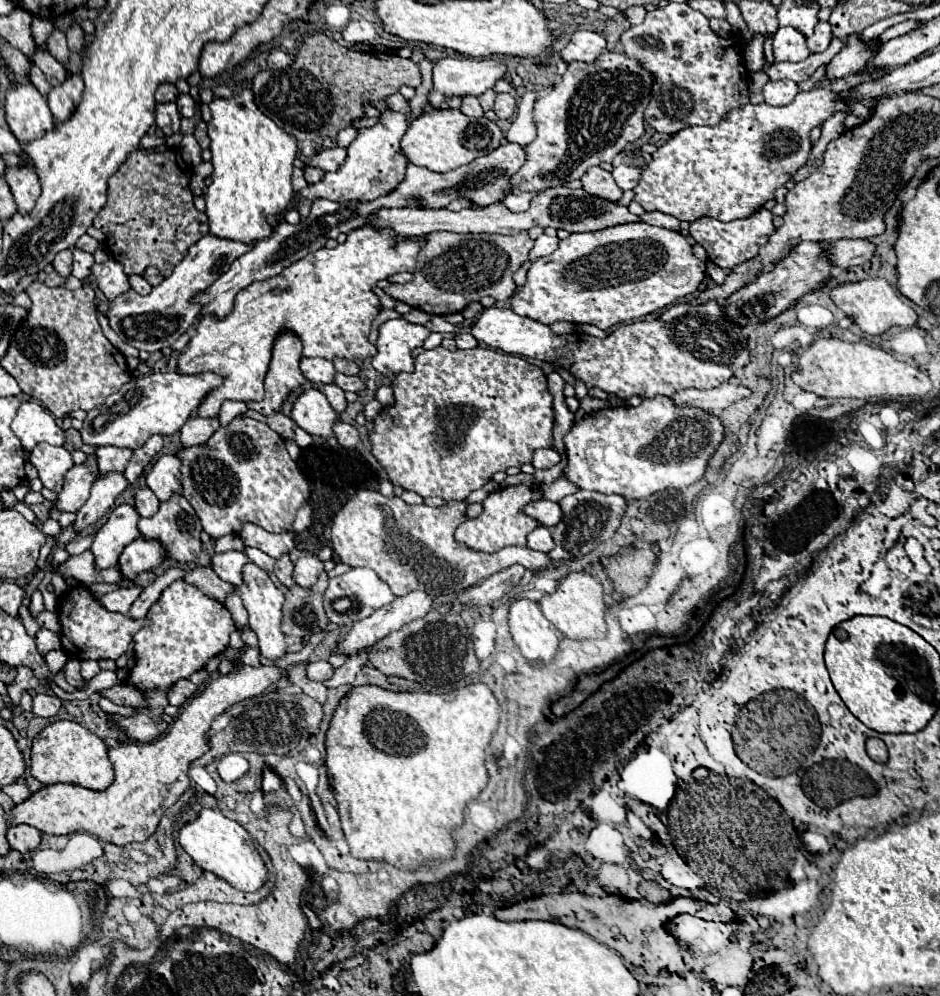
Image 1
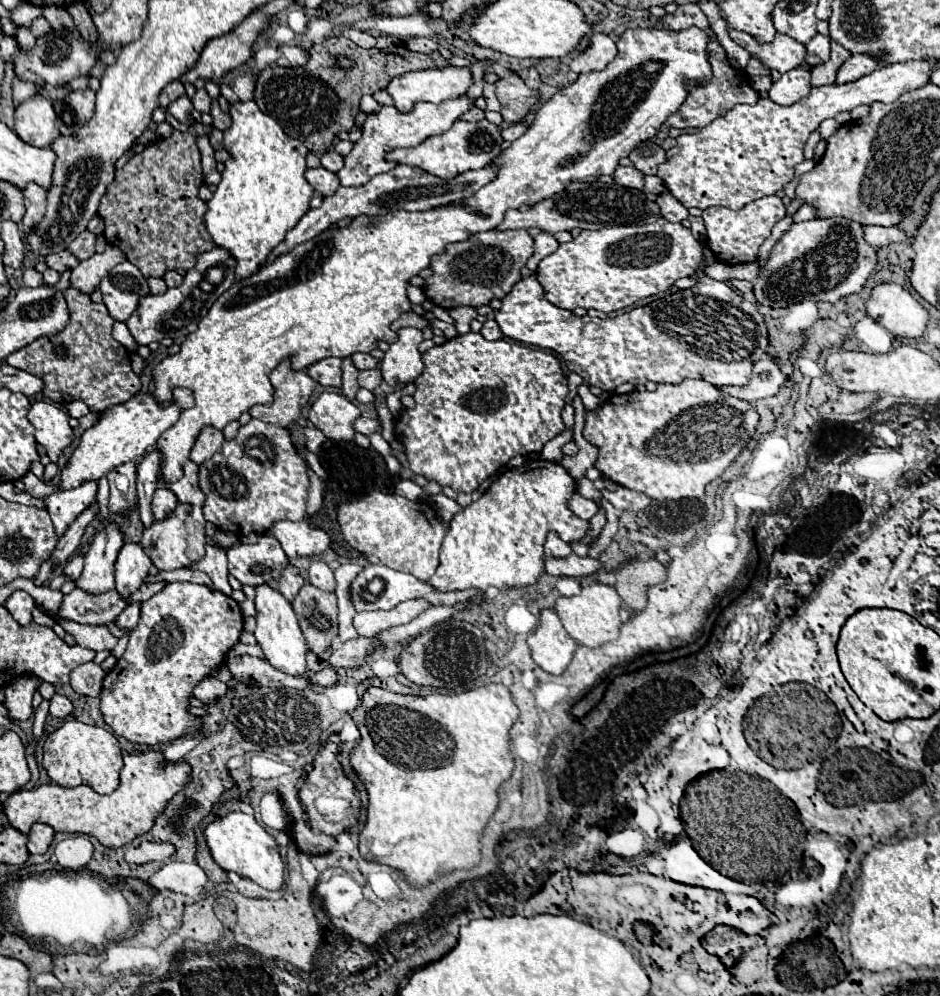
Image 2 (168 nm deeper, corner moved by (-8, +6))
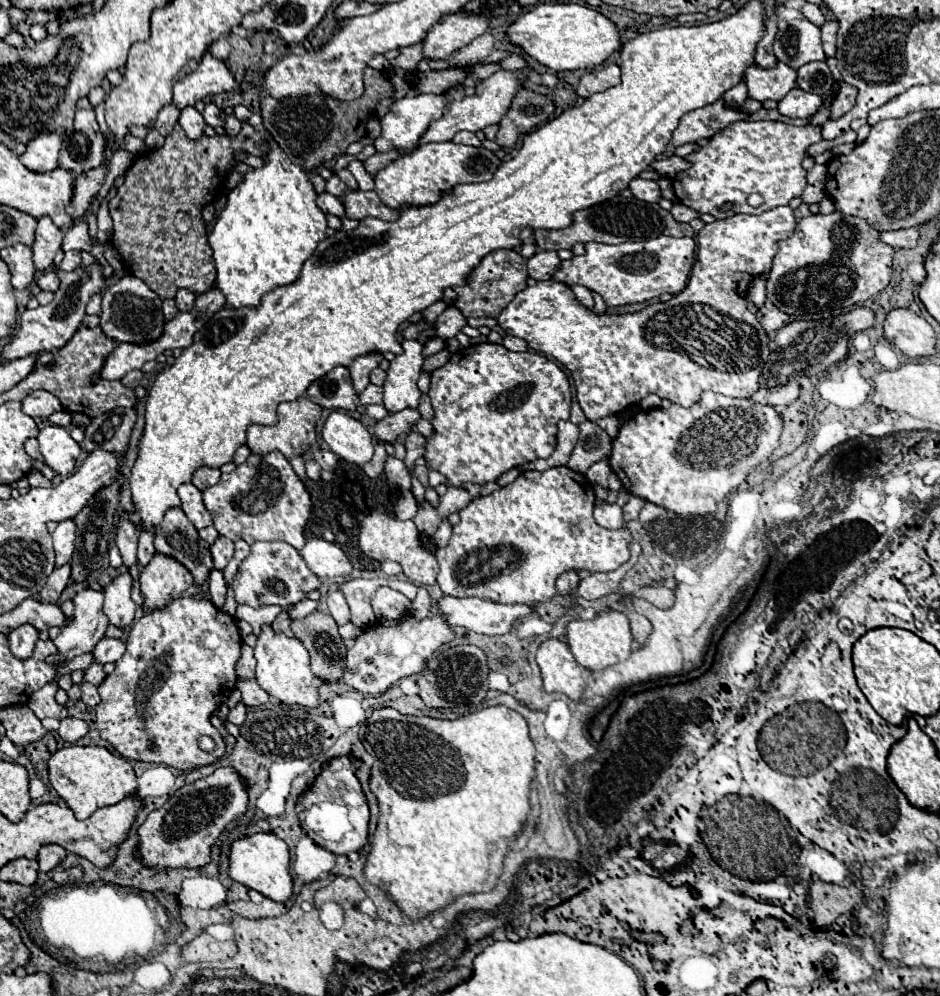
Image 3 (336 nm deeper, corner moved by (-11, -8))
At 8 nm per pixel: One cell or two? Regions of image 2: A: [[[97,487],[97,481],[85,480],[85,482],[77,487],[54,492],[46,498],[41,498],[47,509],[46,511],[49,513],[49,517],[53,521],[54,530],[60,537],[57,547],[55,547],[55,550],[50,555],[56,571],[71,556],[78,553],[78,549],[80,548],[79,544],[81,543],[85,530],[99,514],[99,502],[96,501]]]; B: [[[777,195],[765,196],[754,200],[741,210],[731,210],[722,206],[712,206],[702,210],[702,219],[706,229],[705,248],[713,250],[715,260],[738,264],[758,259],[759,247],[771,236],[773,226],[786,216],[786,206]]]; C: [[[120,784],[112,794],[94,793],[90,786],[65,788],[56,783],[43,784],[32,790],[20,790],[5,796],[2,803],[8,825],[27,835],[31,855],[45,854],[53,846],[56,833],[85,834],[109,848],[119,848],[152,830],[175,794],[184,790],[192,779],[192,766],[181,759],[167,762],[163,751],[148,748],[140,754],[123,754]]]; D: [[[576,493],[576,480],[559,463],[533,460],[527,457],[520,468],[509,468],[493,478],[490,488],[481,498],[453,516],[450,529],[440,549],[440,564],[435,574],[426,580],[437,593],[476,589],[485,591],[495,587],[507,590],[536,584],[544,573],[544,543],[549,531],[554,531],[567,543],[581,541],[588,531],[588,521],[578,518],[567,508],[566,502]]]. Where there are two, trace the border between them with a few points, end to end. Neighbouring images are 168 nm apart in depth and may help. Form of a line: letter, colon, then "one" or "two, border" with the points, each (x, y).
A: two, border (95, 501), (66, 528), (60, 537)
B: one
C: two, border (56, 832), (47, 823), (36, 821), (30, 827), (27, 834)
D: one

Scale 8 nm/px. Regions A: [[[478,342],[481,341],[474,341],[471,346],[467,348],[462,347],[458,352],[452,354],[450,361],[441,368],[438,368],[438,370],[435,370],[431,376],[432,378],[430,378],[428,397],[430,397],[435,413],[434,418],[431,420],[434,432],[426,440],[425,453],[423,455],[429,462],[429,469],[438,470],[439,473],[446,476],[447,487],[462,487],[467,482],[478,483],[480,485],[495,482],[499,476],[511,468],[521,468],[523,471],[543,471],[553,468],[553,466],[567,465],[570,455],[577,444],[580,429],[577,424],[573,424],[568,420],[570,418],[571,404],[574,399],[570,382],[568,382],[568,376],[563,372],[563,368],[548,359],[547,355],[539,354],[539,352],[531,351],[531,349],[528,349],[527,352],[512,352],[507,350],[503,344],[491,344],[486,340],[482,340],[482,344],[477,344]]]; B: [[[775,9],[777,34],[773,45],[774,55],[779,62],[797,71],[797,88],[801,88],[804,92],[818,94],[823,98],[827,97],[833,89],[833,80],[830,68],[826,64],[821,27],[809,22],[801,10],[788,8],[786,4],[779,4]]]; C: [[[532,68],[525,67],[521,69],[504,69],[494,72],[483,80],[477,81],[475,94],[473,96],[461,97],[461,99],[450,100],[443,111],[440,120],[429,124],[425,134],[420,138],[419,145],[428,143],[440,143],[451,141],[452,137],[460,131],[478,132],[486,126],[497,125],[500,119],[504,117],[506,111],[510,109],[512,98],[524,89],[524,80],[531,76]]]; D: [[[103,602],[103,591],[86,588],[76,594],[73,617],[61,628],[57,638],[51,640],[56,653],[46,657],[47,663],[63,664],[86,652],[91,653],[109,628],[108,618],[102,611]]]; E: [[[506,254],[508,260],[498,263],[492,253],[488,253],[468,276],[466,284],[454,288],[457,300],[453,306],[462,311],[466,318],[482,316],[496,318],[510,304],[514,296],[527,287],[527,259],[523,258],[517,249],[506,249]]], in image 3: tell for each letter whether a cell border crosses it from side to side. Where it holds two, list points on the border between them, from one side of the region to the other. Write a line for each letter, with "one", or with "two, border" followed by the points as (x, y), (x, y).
A: two, border (567, 419), (561, 419), (556, 424), (556, 442), (551, 454), (533, 459), (519, 467)
B: two, border (825, 61), (811, 61), (796, 70)
C: one
D: one
E: one

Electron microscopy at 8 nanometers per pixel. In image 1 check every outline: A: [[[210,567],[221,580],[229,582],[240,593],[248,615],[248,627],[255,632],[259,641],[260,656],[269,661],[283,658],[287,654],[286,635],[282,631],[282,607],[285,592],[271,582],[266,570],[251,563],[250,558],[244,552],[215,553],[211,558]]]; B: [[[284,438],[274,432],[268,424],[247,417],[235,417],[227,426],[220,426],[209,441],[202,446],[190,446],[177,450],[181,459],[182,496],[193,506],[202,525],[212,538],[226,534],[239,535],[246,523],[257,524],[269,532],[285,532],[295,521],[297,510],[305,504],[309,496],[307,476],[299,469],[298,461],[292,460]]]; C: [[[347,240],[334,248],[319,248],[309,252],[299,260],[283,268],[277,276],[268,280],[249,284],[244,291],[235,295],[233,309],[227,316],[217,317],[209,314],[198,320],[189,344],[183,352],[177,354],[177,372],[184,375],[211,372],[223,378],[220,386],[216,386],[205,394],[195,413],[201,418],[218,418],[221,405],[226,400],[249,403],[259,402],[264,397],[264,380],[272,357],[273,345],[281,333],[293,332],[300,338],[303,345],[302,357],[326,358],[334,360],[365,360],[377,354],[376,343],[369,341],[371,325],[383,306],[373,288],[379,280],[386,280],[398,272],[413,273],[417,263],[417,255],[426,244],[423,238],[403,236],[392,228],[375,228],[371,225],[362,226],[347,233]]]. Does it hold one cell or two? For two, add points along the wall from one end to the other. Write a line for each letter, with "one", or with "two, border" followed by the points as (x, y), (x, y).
A: two, border (250, 563), (247, 563), (242, 568), (241, 585), (237, 590)
B: one
C: one

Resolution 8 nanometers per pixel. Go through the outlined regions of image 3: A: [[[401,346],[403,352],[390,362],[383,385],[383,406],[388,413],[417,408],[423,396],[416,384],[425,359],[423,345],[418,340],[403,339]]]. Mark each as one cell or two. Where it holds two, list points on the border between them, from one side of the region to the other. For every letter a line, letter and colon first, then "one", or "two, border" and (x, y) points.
A: one

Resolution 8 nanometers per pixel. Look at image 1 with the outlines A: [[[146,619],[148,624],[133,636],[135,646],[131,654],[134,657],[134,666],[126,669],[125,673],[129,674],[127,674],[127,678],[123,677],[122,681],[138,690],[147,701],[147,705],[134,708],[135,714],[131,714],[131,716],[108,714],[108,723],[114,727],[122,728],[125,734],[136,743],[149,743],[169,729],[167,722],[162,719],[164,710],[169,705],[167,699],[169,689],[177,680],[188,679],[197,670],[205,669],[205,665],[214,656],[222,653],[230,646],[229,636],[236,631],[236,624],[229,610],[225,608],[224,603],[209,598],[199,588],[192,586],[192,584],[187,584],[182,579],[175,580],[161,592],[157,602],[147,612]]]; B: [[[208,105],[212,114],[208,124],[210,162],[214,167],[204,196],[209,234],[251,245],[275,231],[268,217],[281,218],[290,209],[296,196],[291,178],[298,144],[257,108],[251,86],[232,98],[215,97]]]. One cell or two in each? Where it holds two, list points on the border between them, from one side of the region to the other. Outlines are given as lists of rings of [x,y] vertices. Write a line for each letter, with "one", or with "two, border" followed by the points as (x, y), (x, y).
A: one
B: one

